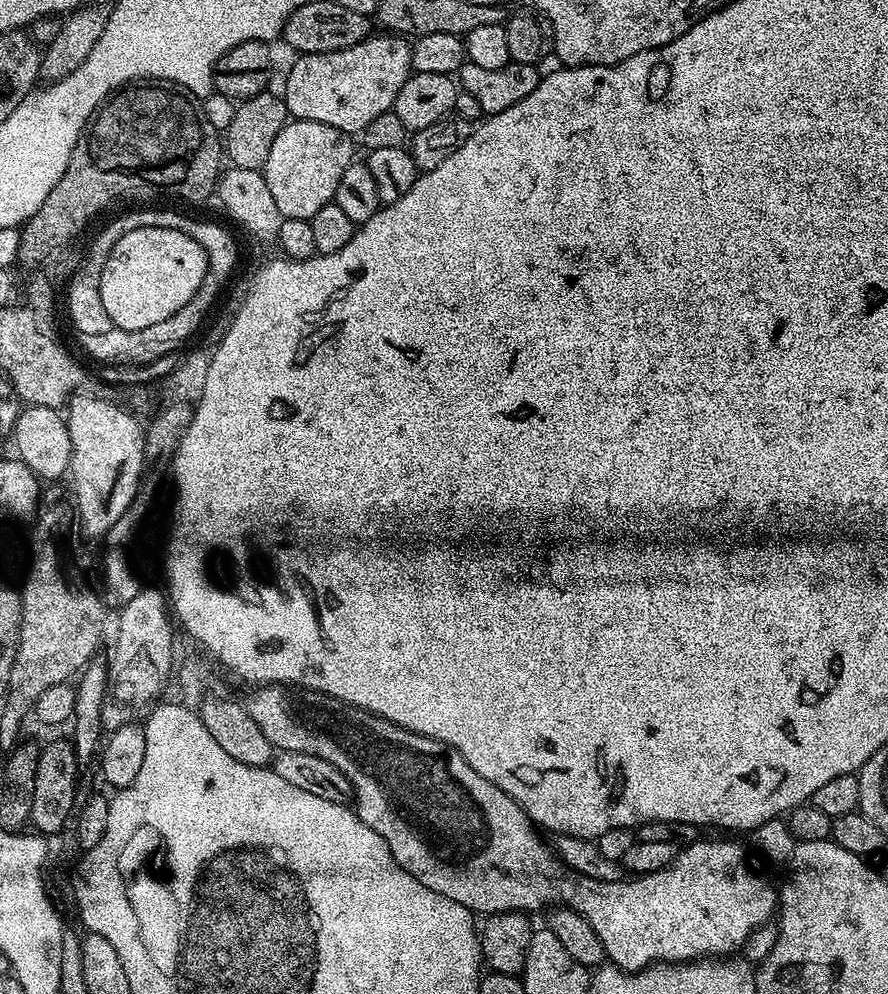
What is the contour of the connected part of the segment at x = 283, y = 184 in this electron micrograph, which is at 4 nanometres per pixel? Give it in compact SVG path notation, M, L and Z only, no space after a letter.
M289 119L278 138L274 138L274 146L270 146L270 158L266 158L262 169L266 187L274 197L274 206L278 206L283 219L311 220L318 210L322 210L322 206L335 201L342 174L346 174L346 166L354 163L352 140L349 133L334 126Z

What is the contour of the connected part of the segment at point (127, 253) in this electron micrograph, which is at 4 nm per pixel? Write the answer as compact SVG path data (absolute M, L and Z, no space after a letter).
M146 228L131 230L113 246L101 272L102 303L113 325L142 330L163 322L194 298L207 274L206 252L182 230Z

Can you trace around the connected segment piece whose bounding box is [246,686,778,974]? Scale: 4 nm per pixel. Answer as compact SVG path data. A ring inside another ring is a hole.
M260 686L253 692L256 693L249 698L248 702L246 701L246 709L250 718L258 724L258 729L262 730L262 734L272 743L273 749L279 751L302 751L304 754L312 754L336 766L346 776L352 787L356 815L359 816L362 822L366 822L366 826L370 826L370 830L374 830L388 843L390 854L394 854L394 858L401 866L411 876L418 878L418 882L422 882L422 886L430 886L430 890L450 898L450 902L459 902L461 906L466 906L474 914L484 912L485 917L490 917L498 912L533 914L532 912L542 911L541 913L543 913L549 906L569 908L578 914L582 914L582 918L586 918L586 922L590 922L594 934L598 934L598 938L602 938L605 957L616 967L621 968L623 972L629 974L641 972L643 968L651 968L661 962L695 962L705 958L731 957L743 949L744 943L756 928L769 923L777 915L777 889L774 884L772 888L771 882L766 877L759 876L748 865L748 856L744 853L743 846L735 844L732 840L705 840L705 838L699 838L692 844L683 845L670 862L670 866L666 866L654 874L625 878L618 882L598 882L594 878L586 878L566 867L555 851L549 845L547 848L540 841L541 833L538 831L537 825L533 824L532 819L524 813L522 806L518 802L514 802L514 798L510 798L510 794L498 790L498 786L494 786L494 782L486 782L486 778L482 778L482 774L478 774L474 770L474 766L470 766L470 762L466 762L466 758L462 758L462 754L458 754L456 748L451 748L441 740L435 740L429 736L406 730L394 722L383 720L380 716L373 716L372 713L364 712L360 708L351 708L349 704L335 700L332 696L324 696L321 692L310 692L306 688L297 688L295 686Z

